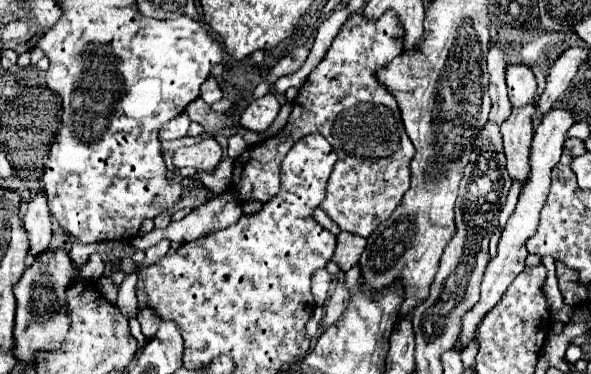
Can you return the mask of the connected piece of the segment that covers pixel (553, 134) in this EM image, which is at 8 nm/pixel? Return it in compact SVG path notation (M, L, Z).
M550 110L546 116L544 116L544 122L536 128L534 132L534 140L532 140L532 146L530 146L530 176L528 180L524 182L522 186L522 192L518 196L518 204L516 204L516 210L514 214L508 218L504 230L502 230L502 238L498 242L498 254L490 260L488 268L486 268L486 274L484 274L484 280L480 284L480 300L476 302L474 308L470 308L462 322L460 322L460 336L458 336L458 342L460 342L460 348L466 348L474 338L476 338L476 328L480 324L480 320L500 302L500 298L504 296L506 288L514 282L514 278L526 268L524 264L524 258L528 256L528 250L524 246L524 242L536 234L536 228L538 228L538 220L540 220L540 210L546 202L546 196L548 196L548 188L550 188L550 172L552 168L558 164L560 160L560 154L562 154L562 146L564 146L564 140L566 140L566 132L568 128L574 124L574 114L568 112L568 110Z

